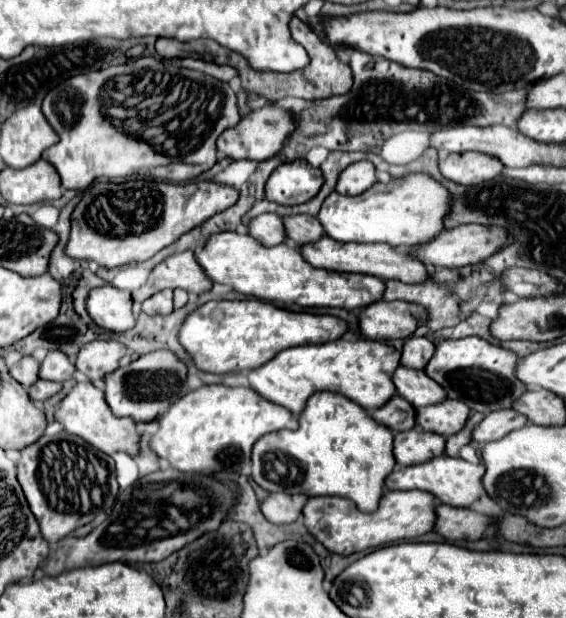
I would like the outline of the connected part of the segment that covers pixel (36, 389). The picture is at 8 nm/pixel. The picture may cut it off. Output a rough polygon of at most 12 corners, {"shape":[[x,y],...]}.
{"shape":[[37,380],[29,388],[33,402],[45,402],[63,388],[59,382]]}

